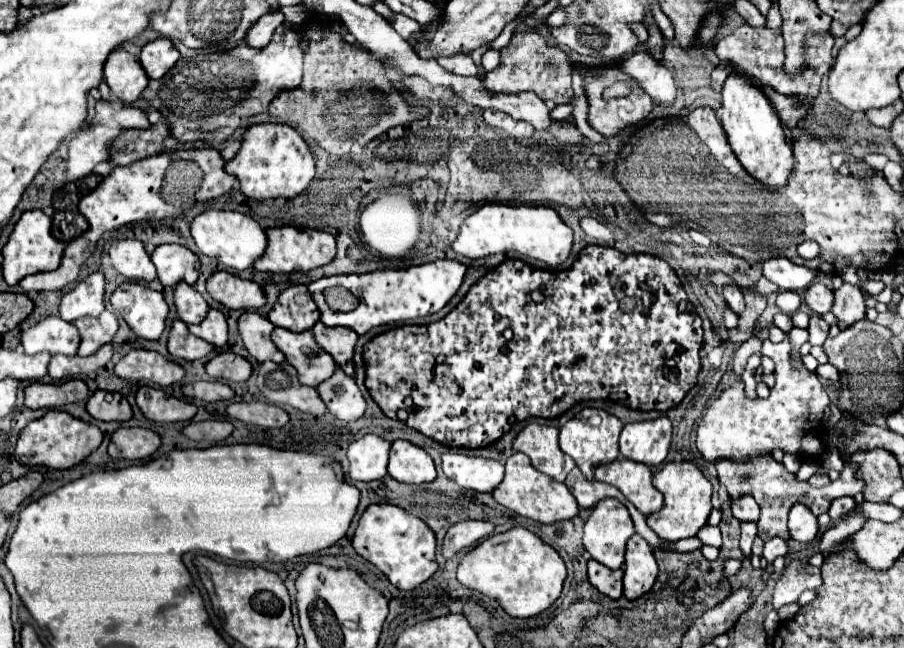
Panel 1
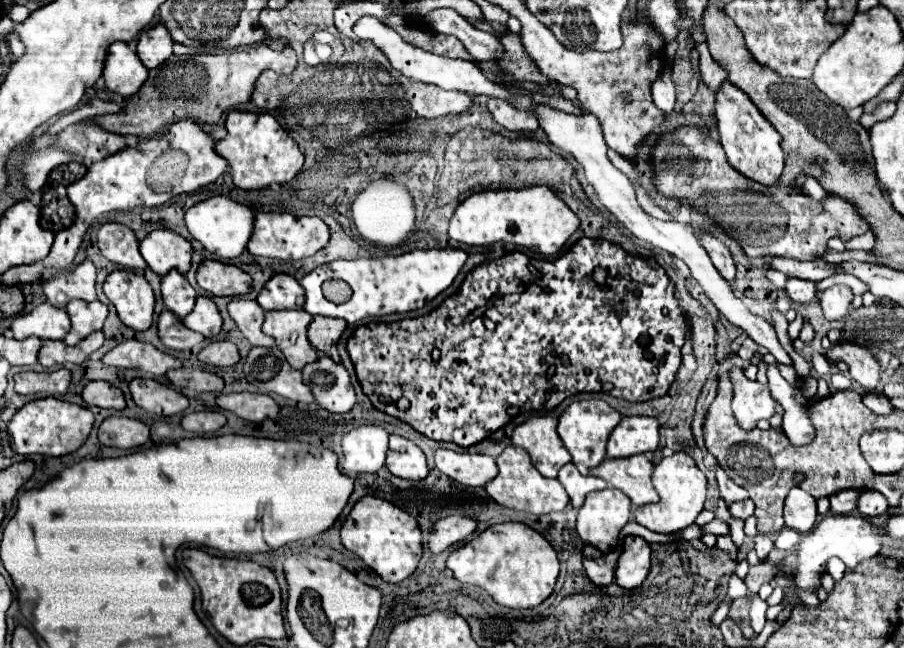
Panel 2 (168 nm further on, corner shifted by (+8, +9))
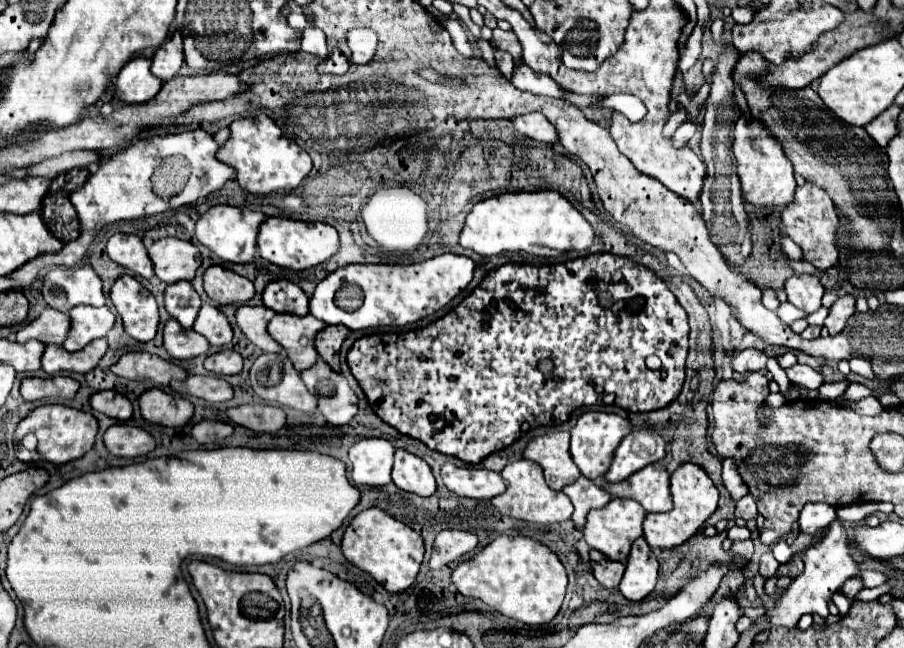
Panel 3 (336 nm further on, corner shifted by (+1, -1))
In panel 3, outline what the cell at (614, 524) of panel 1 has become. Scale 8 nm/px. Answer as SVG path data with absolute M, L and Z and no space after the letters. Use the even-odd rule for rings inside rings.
M611 499L605 507L601 509L593 509L587 515L587 523L583 527L583 535L589 547L605 553L607 557L611 557L613 561L621 561L625 563L629 557L629 549L631 543L641 537L641 523L645 519L645 509L637 503L637 501L619 501L619 499Z

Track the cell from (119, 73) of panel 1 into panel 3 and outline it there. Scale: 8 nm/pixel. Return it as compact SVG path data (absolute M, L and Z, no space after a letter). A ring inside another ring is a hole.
M135 57L135 61L123 65L115 81L117 97L129 105L147 103L149 99L153 99L159 93L163 81L159 81L149 71L149 67L151 67L151 59L145 57Z

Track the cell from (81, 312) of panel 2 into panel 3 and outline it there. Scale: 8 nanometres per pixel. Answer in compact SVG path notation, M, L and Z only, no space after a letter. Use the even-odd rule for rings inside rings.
M77 305L69 311L69 317L71 317L71 329L63 343L67 351L83 349L93 339L105 337L115 323L115 315L107 307L97 309L97 307Z

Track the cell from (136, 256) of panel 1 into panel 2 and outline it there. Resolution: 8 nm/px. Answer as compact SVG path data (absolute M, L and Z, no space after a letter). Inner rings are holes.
M106 223L98 233L98 247L106 259L110 259L120 269L144 271L146 261L138 251L138 239L132 229L120 223Z

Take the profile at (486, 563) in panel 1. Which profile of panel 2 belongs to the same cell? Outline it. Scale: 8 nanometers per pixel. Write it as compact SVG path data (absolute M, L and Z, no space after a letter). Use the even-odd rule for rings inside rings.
M512 521L492 525L472 541L456 547L446 559L446 567L460 583L486 589L498 605L510 609L540 605L552 593L560 569L554 547L534 529Z

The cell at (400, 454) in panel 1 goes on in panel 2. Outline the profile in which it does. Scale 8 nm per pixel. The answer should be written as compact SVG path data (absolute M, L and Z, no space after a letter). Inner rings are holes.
M390 435L386 469L392 475L410 481L420 481L428 475L428 465L422 449L400 435Z

